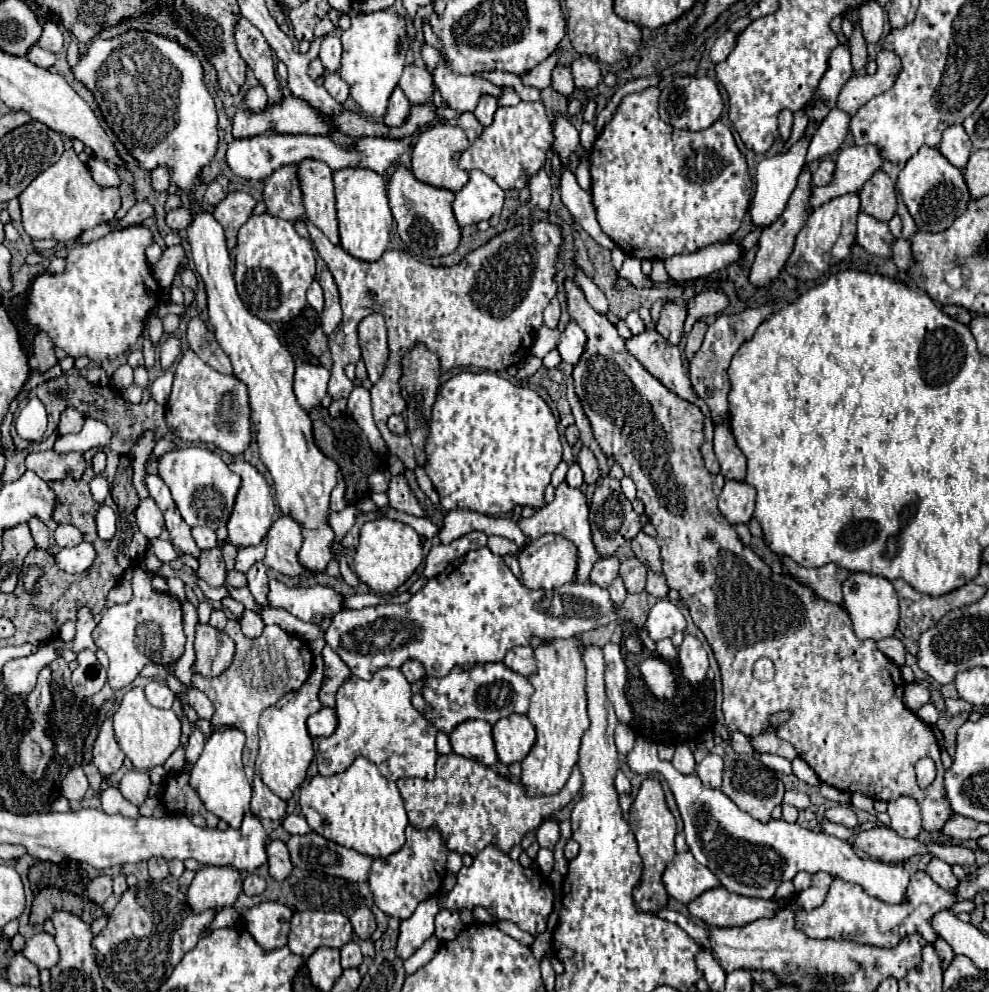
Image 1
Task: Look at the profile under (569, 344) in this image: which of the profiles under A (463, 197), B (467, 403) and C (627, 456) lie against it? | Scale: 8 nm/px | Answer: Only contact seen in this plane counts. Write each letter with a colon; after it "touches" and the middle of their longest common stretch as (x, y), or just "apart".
A: apart
B: apart
C: touches (586, 339)

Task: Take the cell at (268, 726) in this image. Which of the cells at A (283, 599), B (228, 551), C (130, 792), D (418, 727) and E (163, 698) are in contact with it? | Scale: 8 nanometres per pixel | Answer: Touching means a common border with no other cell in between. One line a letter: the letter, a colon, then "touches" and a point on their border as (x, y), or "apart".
A: apart
B: apart
C: apart
D: touches (315, 750)
E: apart

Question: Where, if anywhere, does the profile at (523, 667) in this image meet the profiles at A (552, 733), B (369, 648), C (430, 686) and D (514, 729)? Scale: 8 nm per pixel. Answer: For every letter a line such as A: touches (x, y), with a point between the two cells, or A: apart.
A: touches (534, 661)
B: touches (512, 648)
C: touches (514, 670)
D: apart

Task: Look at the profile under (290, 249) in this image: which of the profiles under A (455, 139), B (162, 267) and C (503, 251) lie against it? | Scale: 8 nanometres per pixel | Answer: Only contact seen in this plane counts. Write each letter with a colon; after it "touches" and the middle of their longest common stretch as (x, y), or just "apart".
A: apart
B: apart
C: touches (313, 246)

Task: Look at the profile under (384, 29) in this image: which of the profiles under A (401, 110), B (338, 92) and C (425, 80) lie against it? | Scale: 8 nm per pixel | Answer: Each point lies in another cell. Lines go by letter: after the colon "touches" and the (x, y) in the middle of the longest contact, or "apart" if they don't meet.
A: touches (387, 102)
B: touches (346, 81)
C: touches (401, 75)

